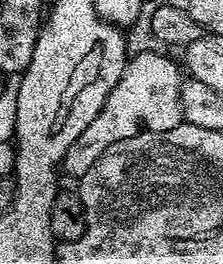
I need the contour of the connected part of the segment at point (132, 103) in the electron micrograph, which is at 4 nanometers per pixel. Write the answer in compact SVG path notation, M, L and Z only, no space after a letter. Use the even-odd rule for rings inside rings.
M141 50L128 59L123 76L115 88L111 88L111 96L103 104L99 116L91 120L91 124L81 133L79 140L65 153L64 169L70 170L74 176L80 176L111 148L111 144L119 144L119 140L127 140L142 130L167 132L167 128L180 126L181 117L181 83L183 70L165 54L156 54L153 50Z

